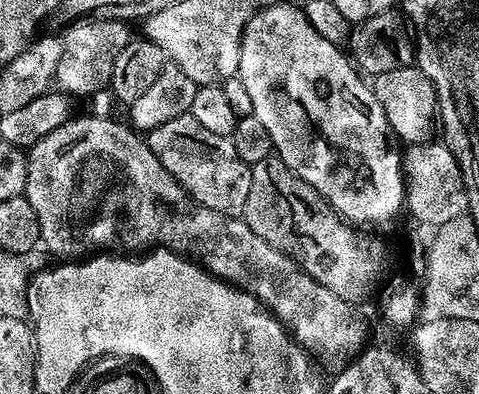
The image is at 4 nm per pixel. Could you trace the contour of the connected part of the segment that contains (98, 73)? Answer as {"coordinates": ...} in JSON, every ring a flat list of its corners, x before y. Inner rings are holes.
{"coordinates":[[81,20,73,22,63,31,64,51,58,64,55,81,60,82,59,89,69,96,85,94,91,96,100,90,111,87,114,76,114,60,118,60,118,52,126,48,130,41,129,23,114,20]]}

